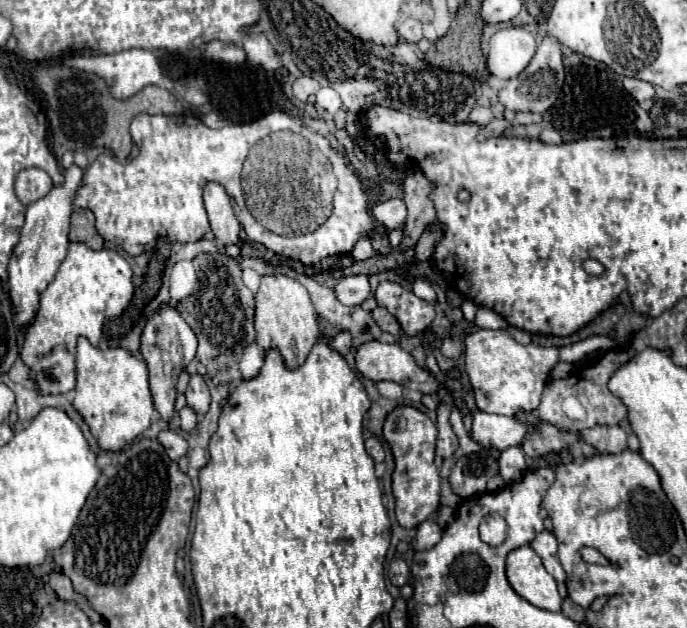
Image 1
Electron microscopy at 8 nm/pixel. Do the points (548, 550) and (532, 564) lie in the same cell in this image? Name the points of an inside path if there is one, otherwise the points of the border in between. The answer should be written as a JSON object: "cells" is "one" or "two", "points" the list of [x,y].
{"cells":"two","points":[[530,545],[540,556],[546,571],[554,577],[558,585]]}

